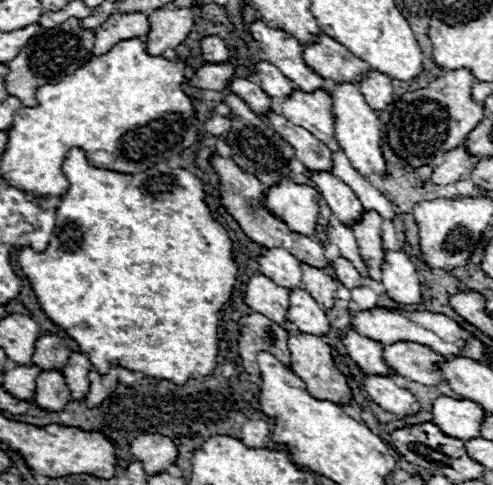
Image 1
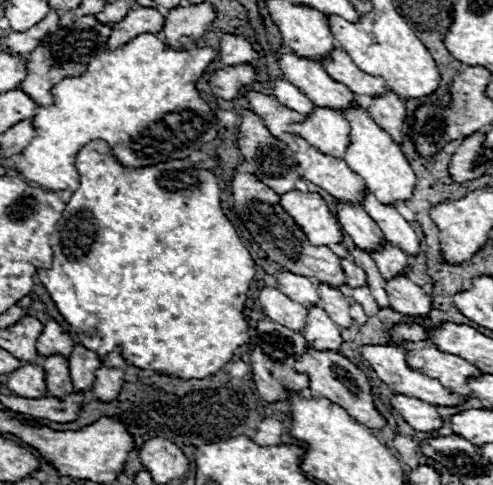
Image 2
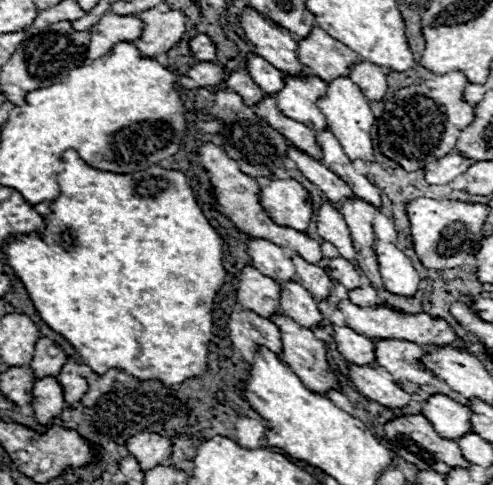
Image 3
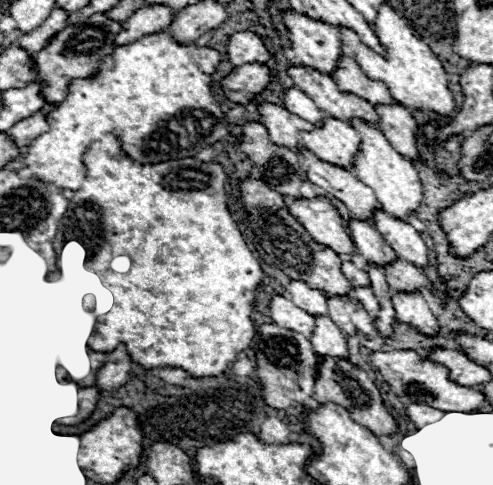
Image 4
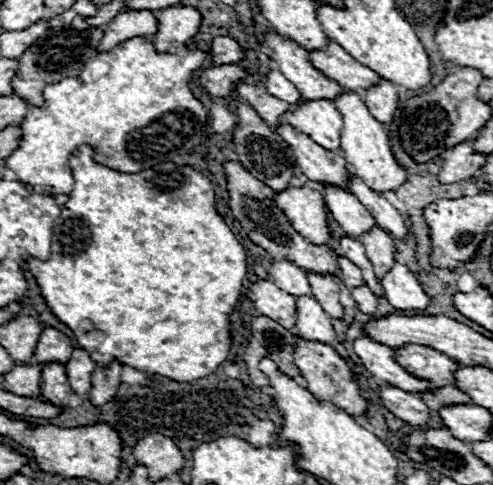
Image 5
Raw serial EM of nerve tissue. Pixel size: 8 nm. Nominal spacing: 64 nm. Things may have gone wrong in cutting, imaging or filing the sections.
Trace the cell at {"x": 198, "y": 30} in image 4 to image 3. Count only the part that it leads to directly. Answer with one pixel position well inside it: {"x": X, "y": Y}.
{"x": 161, "y": 30}

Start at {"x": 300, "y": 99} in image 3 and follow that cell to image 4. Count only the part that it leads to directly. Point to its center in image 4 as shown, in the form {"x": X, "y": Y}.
{"x": 335, "y": 142}

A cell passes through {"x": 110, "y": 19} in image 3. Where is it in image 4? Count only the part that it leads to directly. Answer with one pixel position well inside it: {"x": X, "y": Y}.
{"x": 156, "y": 19}

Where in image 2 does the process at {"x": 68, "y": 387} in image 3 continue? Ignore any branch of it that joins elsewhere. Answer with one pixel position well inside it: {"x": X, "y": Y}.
{"x": 83, "y": 363}

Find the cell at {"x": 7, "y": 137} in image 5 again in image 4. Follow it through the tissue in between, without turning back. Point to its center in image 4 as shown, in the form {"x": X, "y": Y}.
{"x": 25, "y": 132}

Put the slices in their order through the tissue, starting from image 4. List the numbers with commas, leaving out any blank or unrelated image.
4, 2, 5, 1, 3

